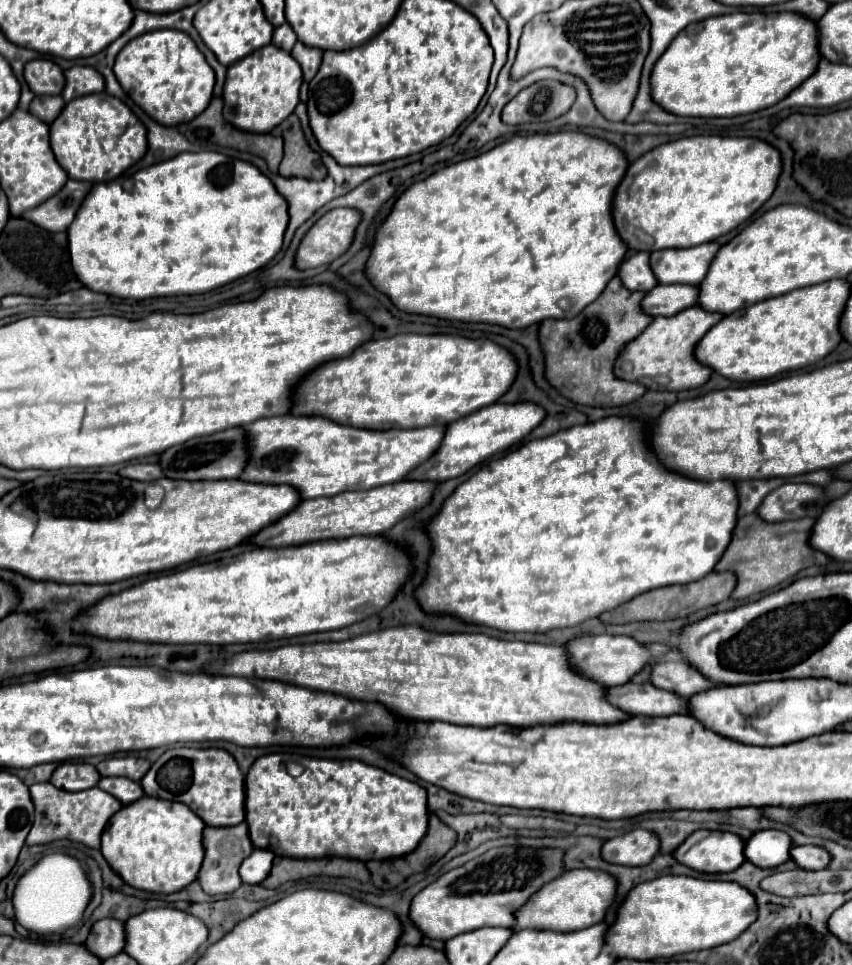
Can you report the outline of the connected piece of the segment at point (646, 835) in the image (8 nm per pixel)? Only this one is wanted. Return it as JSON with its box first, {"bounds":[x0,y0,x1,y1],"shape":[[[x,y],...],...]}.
{"bounds":[600,829,658,867],"shape":[[[634,829],[630,833],[624,833],[622,837],[614,837],[604,841],[604,847],[600,855],[604,855],[604,861],[614,865],[628,865],[628,867],[640,867],[648,865],[654,855],[658,853],[658,837],[646,829]]]}

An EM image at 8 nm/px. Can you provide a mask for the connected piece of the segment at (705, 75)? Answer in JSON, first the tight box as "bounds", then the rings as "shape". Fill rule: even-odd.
{"bounds":[650,13,820,117],"shape":[[[730,13],[730,15],[720,15],[720,17],[710,17],[704,19],[704,23],[692,23],[692,27],[686,27],[680,31],[680,35],[672,41],[672,47],[664,51],[664,55],[656,61],[656,67],[652,69],[650,83],[652,83],[652,101],[664,107],[668,113],[680,115],[680,117],[736,117],[736,115],[748,115],[766,107],[776,105],[780,99],[788,97],[804,79],[808,79],[820,61],[818,53],[818,29],[816,23],[798,15],[798,13]]]}

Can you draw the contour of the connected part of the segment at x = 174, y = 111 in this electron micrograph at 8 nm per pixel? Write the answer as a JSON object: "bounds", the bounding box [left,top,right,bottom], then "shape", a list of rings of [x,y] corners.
{"bounds":[114,29,214,127],"shape":[[[158,29],[132,39],[118,53],[114,73],[130,99],[156,119],[156,123],[164,123],[164,127],[192,121],[212,99],[214,71],[196,43],[182,31]]]}

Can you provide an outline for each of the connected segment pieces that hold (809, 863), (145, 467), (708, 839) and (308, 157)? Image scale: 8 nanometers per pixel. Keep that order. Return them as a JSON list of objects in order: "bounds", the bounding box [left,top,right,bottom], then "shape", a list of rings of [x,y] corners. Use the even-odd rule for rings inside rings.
[{"bounds":[790,845,830,871],"shape":[[[802,845],[802,847],[792,847],[790,849],[790,859],[800,867],[808,871],[818,871],[824,869],[830,863],[830,855],[816,845]]]},{"bounds":[118,463,162,481],"shape":[[[132,463],[132,465],[126,465],[118,471],[120,475],[128,477],[128,479],[140,479],[140,481],[156,481],[162,477],[162,469],[158,463]]]},{"bounds":[676,831,744,873],"shape":[[[694,831],[676,849],[676,861],[700,873],[728,873],[744,863],[742,839],[724,831]]]},{"bounds":[280,115,326,181],"shape":[[[290,115],[288,127],[282,133],[284,137],[284,159],[280,163],[280,175],[284,177],[304,177],[320,181],[326,175],[326,167],[320,161],[320,155],[314,153],[302,133],[300,121],[296,115]]]}]

